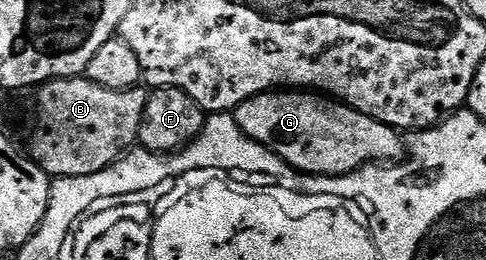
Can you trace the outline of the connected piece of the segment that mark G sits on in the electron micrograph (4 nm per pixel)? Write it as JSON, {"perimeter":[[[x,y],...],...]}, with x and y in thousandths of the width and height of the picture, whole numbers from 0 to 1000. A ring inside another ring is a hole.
{"perimeter":[[[658,354],[525,362],[486,412],[481,450],[514,542],[558,577],[621,669],[698,685],[749,638],[821,627],[835,592],[833,535],[805,485]]]}

